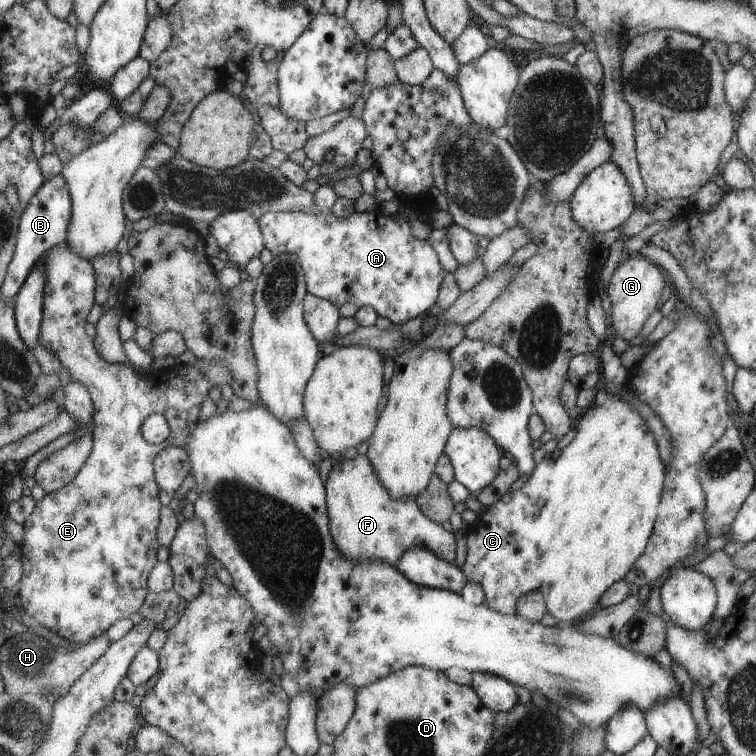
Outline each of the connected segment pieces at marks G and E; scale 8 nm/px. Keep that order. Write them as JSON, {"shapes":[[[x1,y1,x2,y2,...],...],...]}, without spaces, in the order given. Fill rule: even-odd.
{"shapes":[[[638,254,625,256,614,270,606,292,610,300,611,328,616,337,628,342,638,335,643,323,657,308,659,294,663,288,663,276,657,266,653,266,645,257]],[[66,244,65,248,52,247,47,249,39,258,38,262,44,266,44,275,46,276,45,294,43,296,43,317,40,324,39,342,43,345,43,348,49,349,62,364,64,368,68,370,70,380,81,383,88,388,88,394,92,400,92,448,88,454,87,460,84,462,84,466,80,468,80,472,68,482,67,485,63,485,58,491,51,491,44,494,41,500,35,503,31,514,25,519,22,526,24,528,24,534,22,540,19,543,20,559,22,564,23,576,18,580,18,584,15,592,18,594,20,600,20,606,23,608,25,614,29,615,33,623,45,626,47,630,55,632,57,636,67,640,69,643,85,644,90,638,98,637,104,634,105,630,115,622,115,620,121,620,121,618,127,618,129,614,138,612,140,606,144,604,144,598,148,596,147,587,145,586,145,580,148,580,147,574,149,574,157,562,155,554,157,554,157,522,160,522,160,510,162,506,159,506,159,500,157,500,157,484,156,480,153,480,153,458,156,458,156,454,163,450,165,447,181,447,188,441,188,436,191,431,194,430,193,424,197,422,197,414,199,414,199,408,201,408,201,402,203,398,207,396,207,391,211,387,209,381,200,374,199,371,195,372,193,365,177,364,177,374,173,374,173,370,169,370,169,374,157,374,157,378,149,378,144,373,133,370,129,365,113,364,105,362,96,350,94,344,91,344,89,336,85,334,83,326,85,326,85,316,89,312,89,308,93,306,93,267,89,261,79,258,77,253,74,253],[153,413,162,414,169,427,169,436,159,444,149,444,143,440,141,434,141,425,143,419]]]}

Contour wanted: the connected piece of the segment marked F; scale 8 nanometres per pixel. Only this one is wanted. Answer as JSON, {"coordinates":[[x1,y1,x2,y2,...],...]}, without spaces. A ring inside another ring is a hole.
{"coordinates":[[356,454,353,459,342,458,332,467,325,478,325,490,328,494,328,515,330,536,337,550,348,559,381,559,384,563,393,565,403,554,404,550,413,545,421,545,433,551,441,559,453,562,455,558,455,536,452,531,444,530,440,523,428,519,417,506,415,497,407,495,394,499,382,486,367,454]]}

